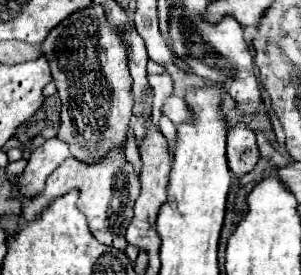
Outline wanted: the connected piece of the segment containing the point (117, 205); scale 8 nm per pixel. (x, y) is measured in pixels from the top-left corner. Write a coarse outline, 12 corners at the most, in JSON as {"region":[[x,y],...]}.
{"region":[[114,147],[96,163],[76,157],[48,177],[24,209],[72,187],[92,235],[126,249],[124,231],[140,191],[134,165]]}

